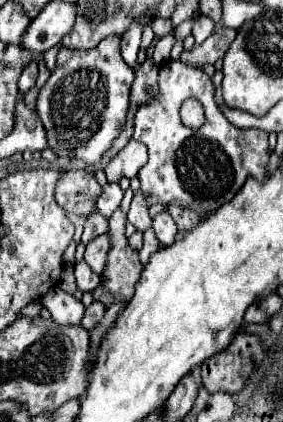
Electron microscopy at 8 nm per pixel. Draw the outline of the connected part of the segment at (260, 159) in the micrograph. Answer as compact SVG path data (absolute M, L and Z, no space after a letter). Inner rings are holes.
M165 61L159 67L155 99L137 109L133 127L133 139L145 143L149 149L149 161L139 171L141 191L147 197L147 205L175 203L205 217L231 201L249 175L257 179L267 175L267 133L263 129L239 129L229 123L215 103L211 77L183 61ZM191 97L205 109L205 123L197 129L183 125L179 117L181 103Z

